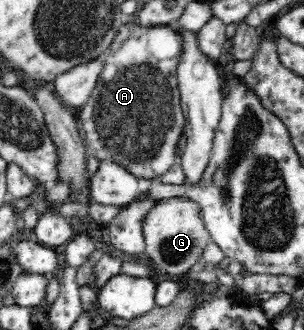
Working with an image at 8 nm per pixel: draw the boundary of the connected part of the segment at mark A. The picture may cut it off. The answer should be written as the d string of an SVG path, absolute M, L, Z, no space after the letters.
M129 19L115 36L115 39L111 43L111 51L105 57L105 67L103 67L103 73L95 85L95 89L91 93L91 97L87 100L87 103L83 105L79 112L79 121L81 121L81 127L85 132L86 138L84 144L89 149L89 152L94 154L99 161L105 158L111 158L115 160L125 168L129 168L129 171L133 172L135 176L139 177L144 183L149 180L157 179L161 177L171 166L178 161L176 156L176 143L179 141L184 131L185 118L182 112L182 106L180 101L180 89L178 86L178 77L176 76L176 67L181 49L182 39L179 32L170 28L169 26L151 26L141 27L140 25L132 23Z

